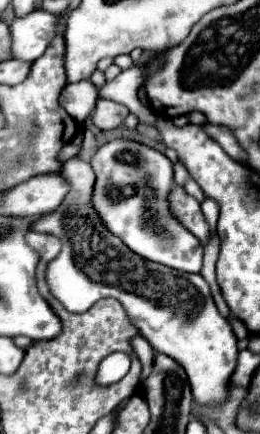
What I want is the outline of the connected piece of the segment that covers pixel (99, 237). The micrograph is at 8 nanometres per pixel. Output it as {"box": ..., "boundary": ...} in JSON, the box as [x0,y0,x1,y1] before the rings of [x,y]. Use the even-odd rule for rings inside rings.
{"box":[31,159,237,405],"boundary":[[[69,159],[63,163],[61,173],[69,183],[67,197],[59,209],[31,221],[31,231],[51,233],[63,243],[59,257],[49,261],[45,273],[51,295],[71,313],[83,313],[103,297],[117,299],[151,347],[183,365],[197,403],[219,405],[225,401],[227,381],[237,361],[237,339],[227,319],[219,315],[205,279],[147,261],[105,229],[91,205],[95,175],[87,161]]]}

